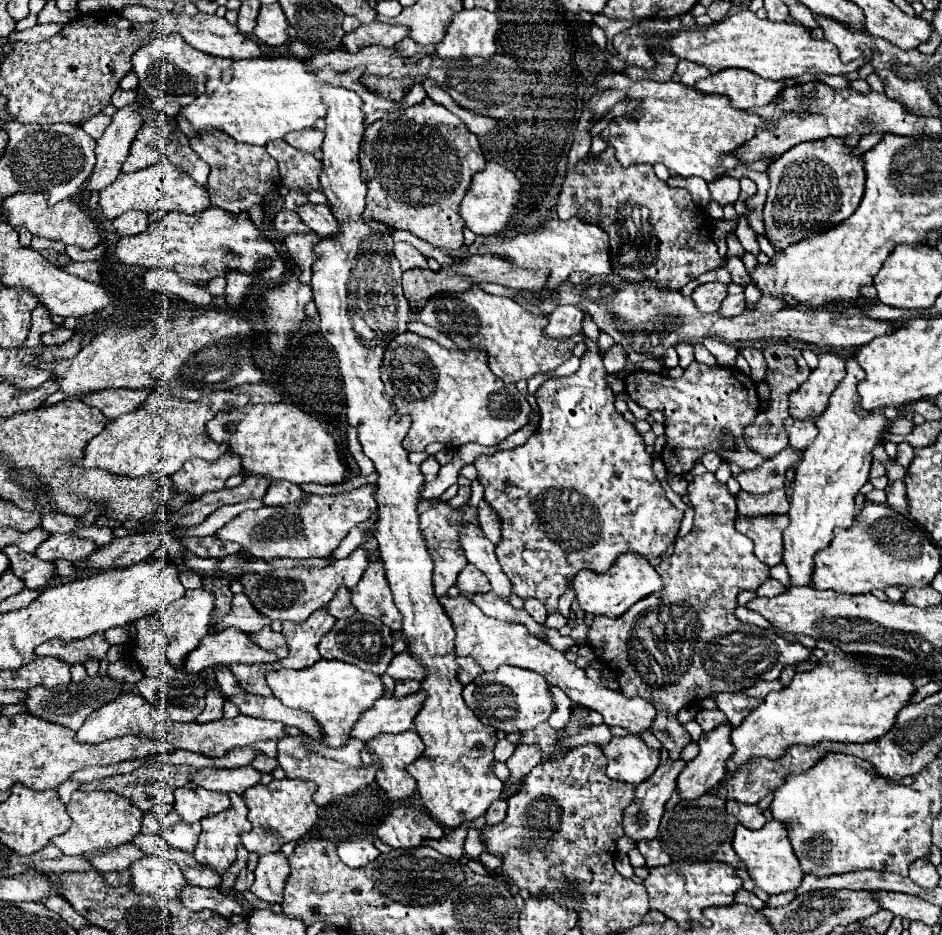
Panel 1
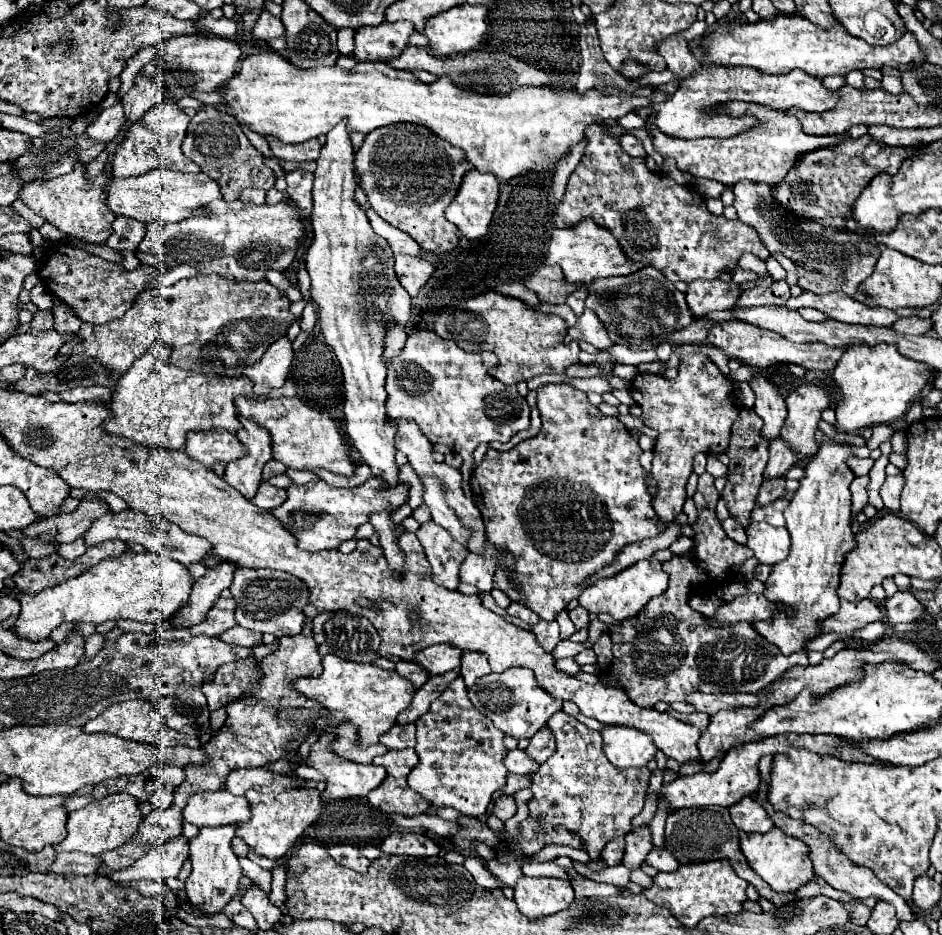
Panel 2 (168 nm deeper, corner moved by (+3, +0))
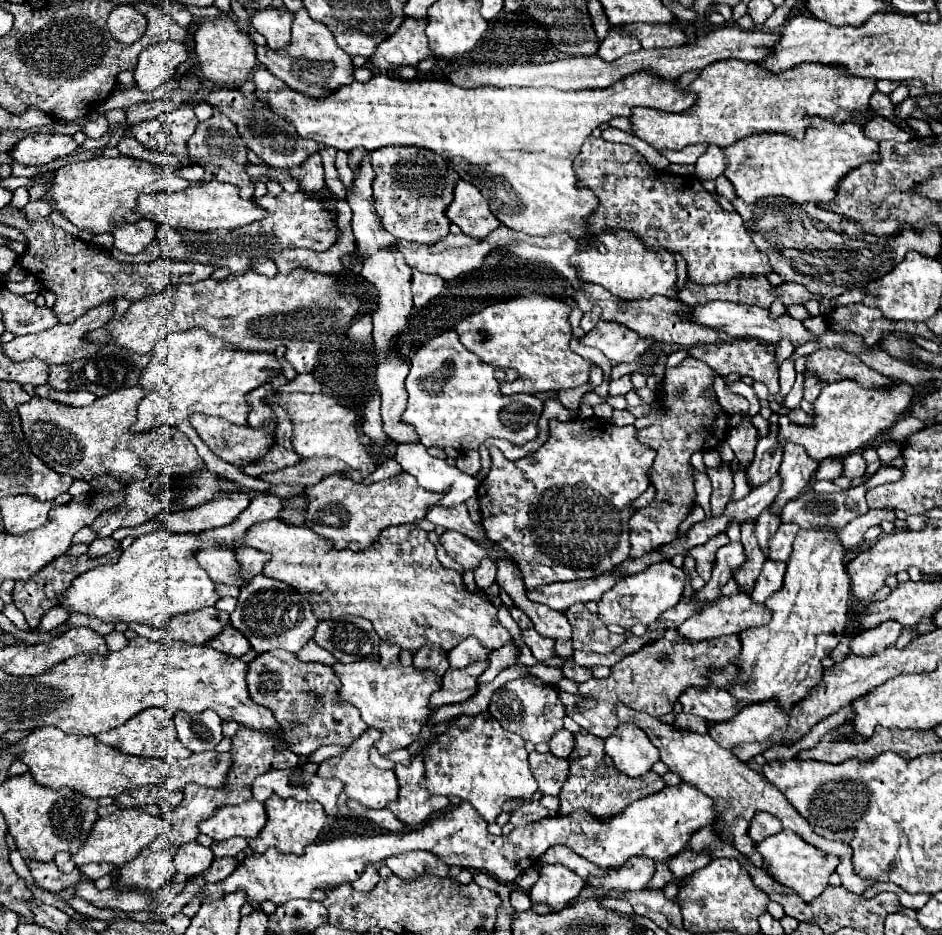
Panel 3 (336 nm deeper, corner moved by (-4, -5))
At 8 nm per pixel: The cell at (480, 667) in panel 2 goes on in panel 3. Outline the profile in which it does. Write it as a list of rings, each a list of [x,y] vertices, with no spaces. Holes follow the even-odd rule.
[[[514,639],[508,641],[504,647],[492,651],[492,655],[490,655],[490,659],[488,659],[488,661],[490,661],[490,667],[478,677],[478,681],[480,681],[480,683],[490,683],[502,669],[512,667],[512,665],[516,663],[518,655],[520,655],[520,647],[516,645]]]

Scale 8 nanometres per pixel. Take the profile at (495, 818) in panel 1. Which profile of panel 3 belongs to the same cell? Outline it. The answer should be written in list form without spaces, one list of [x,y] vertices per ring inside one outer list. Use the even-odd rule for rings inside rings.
[[[526,801],[518,811],[514,811],[510,815],[510,823],[514,827],[518,827],[518,825],[526,825],[526,823],[540,821],[544,817],[548,817],[548,809],[546,807],[542,807],[538,801]]]

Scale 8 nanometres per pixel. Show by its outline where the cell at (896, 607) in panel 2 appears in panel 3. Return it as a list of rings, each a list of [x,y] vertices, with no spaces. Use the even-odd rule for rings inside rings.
[[[886,621],[886,623],[882,623],[876,629],[870,629],[870,631],[864,631],[860,635],[852,637],[848,653],[852,653],[852,655],[864,655],[864,657],[868,657],[872,653],[880,653],[886,647],[890,647],[890,645],[896,643],[896,639],[900,637],[900,631],[902,631],[900,623]]]

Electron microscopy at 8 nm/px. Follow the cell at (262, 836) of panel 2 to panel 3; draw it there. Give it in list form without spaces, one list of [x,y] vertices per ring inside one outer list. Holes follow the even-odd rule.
[[[272,795],[270,799],[266,799],[264,805],[266,805],[266,813],[268,813],[268,823],[264,825],[262,833],[258,833],[258,837],[248,841],[248,845],[256,853],[264,853],[266,849],[274,847],[280,853],[300,855],[300,853],[304,853],[304,847],[314,843],[318,833],[324,829],[326,813],[318,803],[300,803],[296,799],[282,799],[278,795]]]

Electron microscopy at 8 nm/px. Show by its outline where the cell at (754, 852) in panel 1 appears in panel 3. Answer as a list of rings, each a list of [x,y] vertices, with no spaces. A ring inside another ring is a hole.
[[[788,829],[764,839],[762,843],[756,845],[756,849],[762,853],[768,873],[772,873],[772,877],[782,885],[794,889],[804,901],[812,901],[828,887],[828,877],[836,871],[840,863],[838,857],[824,855],[822,851],[818,851],[816,847],[812,847],[810,843],[806,843],[802,837]]]

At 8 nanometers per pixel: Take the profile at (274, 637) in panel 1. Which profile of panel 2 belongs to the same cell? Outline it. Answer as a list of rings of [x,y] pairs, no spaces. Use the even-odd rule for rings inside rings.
[[[233,626],[231,630],[223,632],[219,638],[223,638],[225,642],[229,644],[239,644],[239,646],[257,646],[261,644],[261,638],[263,634],[261,632],[253,632],[253,630],[247,630],[247,628],[241,628],[241,626]]]

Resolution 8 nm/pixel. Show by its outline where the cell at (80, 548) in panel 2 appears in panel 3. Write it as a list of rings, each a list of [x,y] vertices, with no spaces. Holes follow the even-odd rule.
[[[98,537],[94,543],[90,543],[88,555],[90,555],[90,557],[100,557],[100,555],[106,555],[106,553],[118,549],[118,547],[120,547],[120,543],[114,541],[112,537],[108,537],[108,539],[100,539],[100,537]]]

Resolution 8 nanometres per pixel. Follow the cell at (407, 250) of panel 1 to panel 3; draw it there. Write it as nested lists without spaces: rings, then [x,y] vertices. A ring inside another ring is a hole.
[[[412,271],[412,299],[414,299],[414,307],[424,307],[428,301],[436,299],[442,289],[444,289],[446,281],[442,277],[436,275],[426,275],[420,271]]]

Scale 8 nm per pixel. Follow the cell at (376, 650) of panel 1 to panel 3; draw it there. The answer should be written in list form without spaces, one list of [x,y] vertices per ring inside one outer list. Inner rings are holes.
[[[344,615],[338,619],[320,621],[314,641],[330,651],[340,663],[376,659],[380,637],[368,619]]]

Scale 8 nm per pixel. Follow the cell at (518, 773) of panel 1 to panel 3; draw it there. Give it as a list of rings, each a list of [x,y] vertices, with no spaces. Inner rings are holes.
[[[560,729],[558,733],[552,735],[550,739],[550,751],[556,755],[556,757],[562,757],[562,759],[568,759],[568,755],[572,753],[576,741],[574,741],[574,735],[566,729]]]

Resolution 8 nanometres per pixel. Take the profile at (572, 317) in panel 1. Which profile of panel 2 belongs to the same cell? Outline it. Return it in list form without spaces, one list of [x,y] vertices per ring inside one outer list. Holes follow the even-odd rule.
[[[585,308],[585,312],[577,318],[573,328],[567,328],[567,336],[565,338],[567,340],[581,340],[583,338],[585,342],[593,344],[599,350],[603,350],[603,348],[613,344],[609,340],[607,332],[605,332],[605,326],[597,320],[597,316],[589,308]]]

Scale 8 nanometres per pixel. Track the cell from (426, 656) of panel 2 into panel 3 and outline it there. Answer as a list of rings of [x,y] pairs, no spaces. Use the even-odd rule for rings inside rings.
[[[468,637],[450,651],[450,667],[466,667],[474,661],[486,661],[488,653],[492,653],[492,649],[484,649],[484,645],[478,645],[476,637]]]

